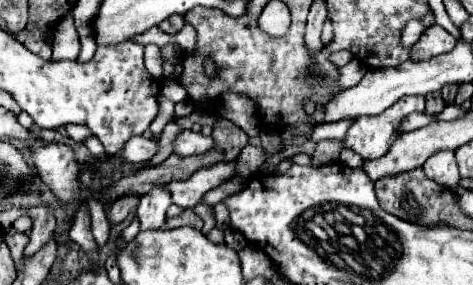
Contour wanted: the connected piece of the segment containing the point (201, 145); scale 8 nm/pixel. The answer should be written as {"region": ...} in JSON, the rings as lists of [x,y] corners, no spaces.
{"region":[[[182,130],[176,138],[174,138],[174,154],[178,156],[192,156],[204,154],[208,152],[208,148],[212,148],[212,138],[204,138],[198,136],[192,130]]]}

